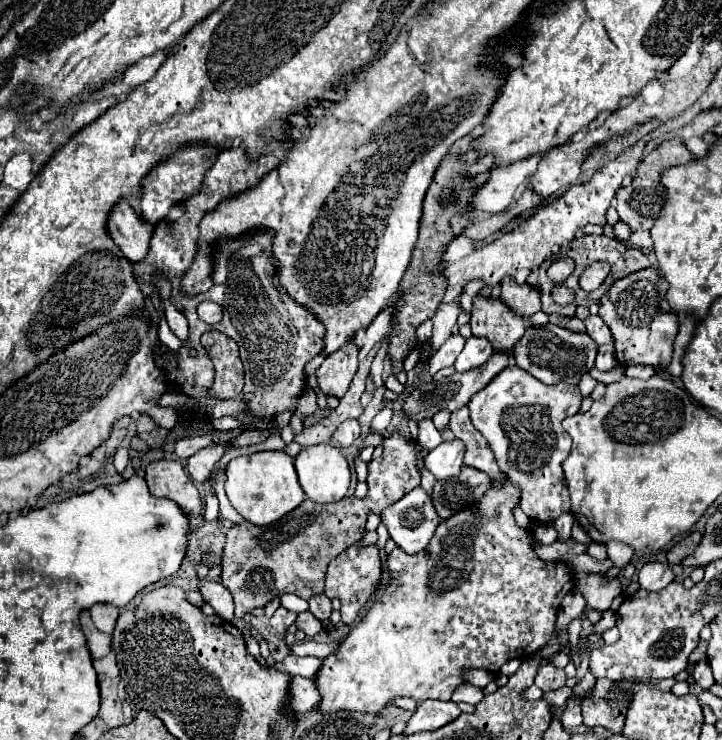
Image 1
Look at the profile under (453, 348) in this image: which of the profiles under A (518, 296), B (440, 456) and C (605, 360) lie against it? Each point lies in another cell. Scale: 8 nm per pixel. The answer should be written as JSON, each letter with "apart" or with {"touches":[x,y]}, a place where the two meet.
{"A":"apart","B":"apart","C":"apart"}

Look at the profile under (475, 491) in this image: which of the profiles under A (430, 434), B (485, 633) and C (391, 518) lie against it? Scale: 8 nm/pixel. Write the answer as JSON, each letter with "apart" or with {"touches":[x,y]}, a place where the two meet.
{"A":"apart","B":{"touches":[469,507]},"C":{"touches":[435,508]}}

